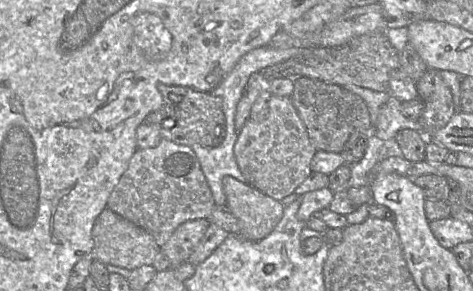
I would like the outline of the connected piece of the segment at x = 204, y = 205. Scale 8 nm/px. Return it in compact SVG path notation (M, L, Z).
M161 139L155 147L137 149L107 201L107 208L148 232L160 247L182 223L208 218L215 202L190 146Z

